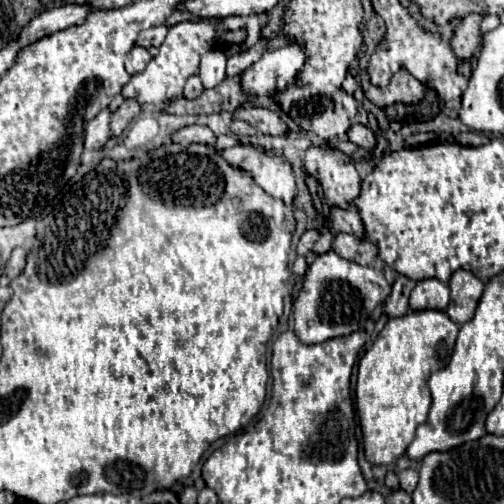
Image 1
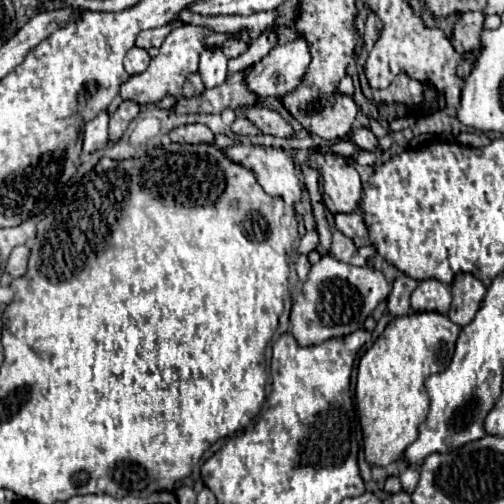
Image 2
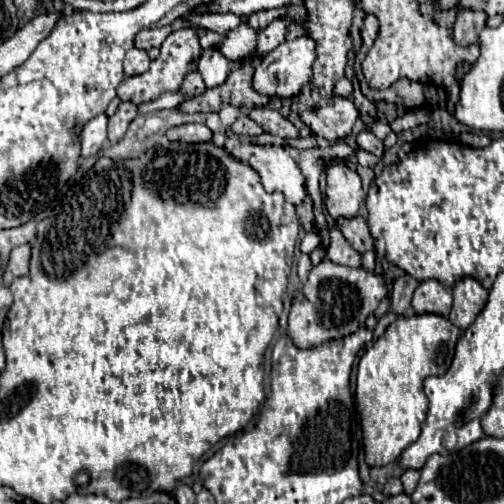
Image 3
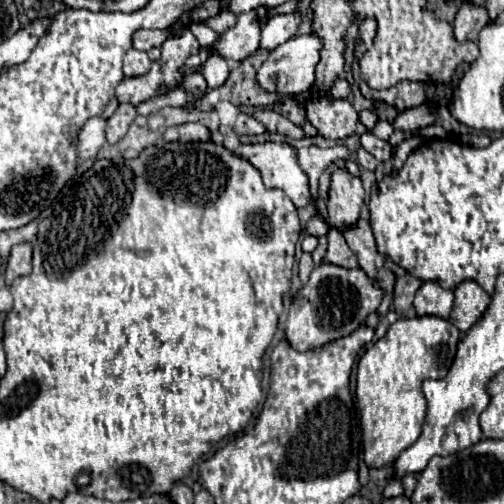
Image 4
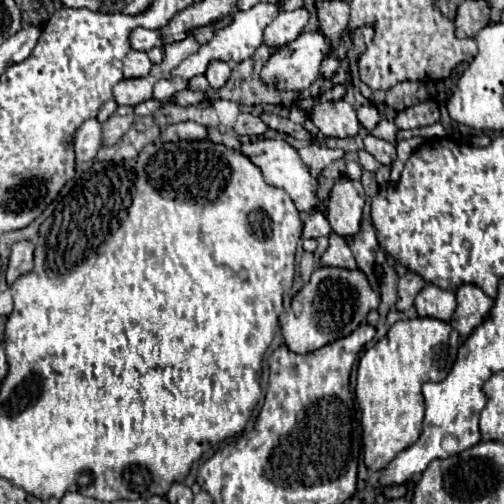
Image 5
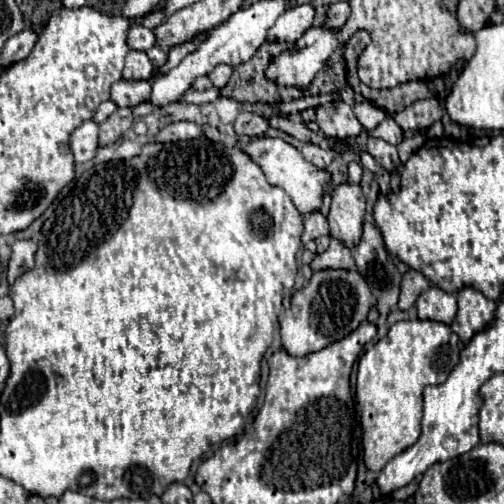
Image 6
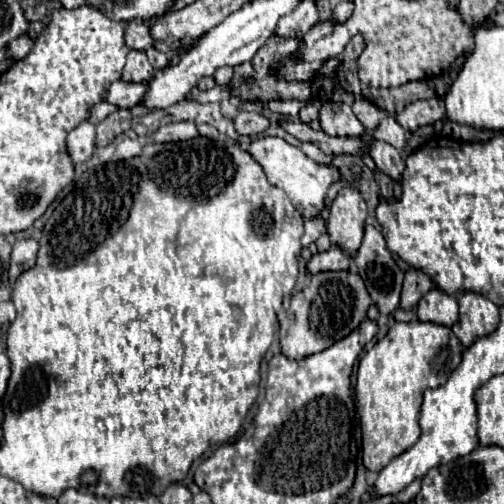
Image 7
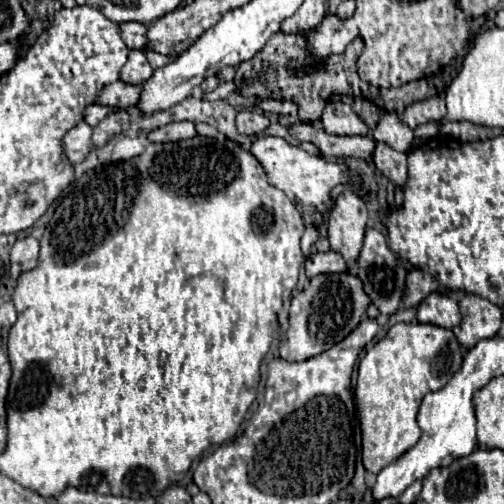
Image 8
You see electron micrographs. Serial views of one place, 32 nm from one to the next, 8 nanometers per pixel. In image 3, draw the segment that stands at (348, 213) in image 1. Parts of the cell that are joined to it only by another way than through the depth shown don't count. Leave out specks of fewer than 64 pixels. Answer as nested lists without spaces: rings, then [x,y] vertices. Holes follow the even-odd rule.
[[[360,214],[354,216],[352,220],[338,220],[336,228],[340,228],[340,232],[346,236],[346,240],[350,240],[350,244],[364,254],[364,268],[376,274],[382,274],[382,268],[376,262],[376,254],[374,254],[374,242],[366,224],[366,218],[362,218]]]

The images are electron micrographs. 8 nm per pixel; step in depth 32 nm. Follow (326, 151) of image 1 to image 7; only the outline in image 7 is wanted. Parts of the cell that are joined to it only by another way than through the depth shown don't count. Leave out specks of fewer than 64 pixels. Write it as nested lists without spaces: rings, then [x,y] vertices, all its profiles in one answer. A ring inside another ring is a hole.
[[[342,188],[332,200],[328,216],[330,240],[342,246],[350,256],[356,254],[364,234],[366,202],[358,188]]]

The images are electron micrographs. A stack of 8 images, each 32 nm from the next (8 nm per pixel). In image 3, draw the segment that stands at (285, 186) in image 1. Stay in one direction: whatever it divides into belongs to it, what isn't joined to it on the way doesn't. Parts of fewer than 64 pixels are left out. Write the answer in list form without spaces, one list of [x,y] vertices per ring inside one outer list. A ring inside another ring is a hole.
[[[240,144],[230,150],[230,156],[254,168],[268,192],[282,192],[284,198],[294,206],[304,202],[304,176],[290,148]]]

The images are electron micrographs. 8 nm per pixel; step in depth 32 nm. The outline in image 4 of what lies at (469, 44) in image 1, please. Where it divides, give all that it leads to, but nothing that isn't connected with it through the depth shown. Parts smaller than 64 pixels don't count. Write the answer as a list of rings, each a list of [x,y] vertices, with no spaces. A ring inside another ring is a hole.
[[[464,4],[458,14],[456,14],[456,20],[454,20],[454,36],[456,40],[460,42],[466,42],[466,40],[476,40],[478,32],[490,22],[490,16],[484,8],[476,8],[476,6],[470,6],[470,4]]]

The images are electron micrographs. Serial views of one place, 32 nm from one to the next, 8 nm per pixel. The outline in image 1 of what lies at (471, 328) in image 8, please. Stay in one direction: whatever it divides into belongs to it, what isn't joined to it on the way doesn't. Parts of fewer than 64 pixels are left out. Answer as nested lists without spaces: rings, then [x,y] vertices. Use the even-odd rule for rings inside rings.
[[[458,268],[452,274],[448,286],[450,286],[450,304],[446,308],[446,314],[454,322],[464,324],[474,316],[476,304],[484,290],[484,282],[480,278],[476,278],[470,270]]]

